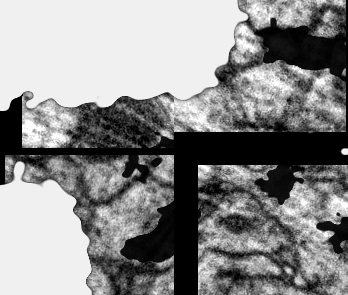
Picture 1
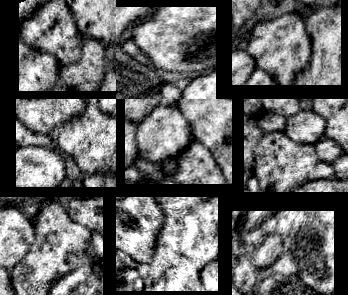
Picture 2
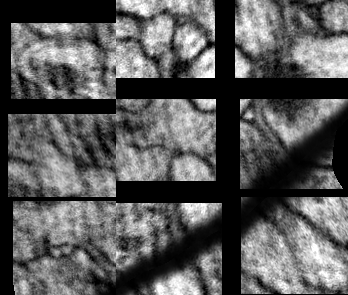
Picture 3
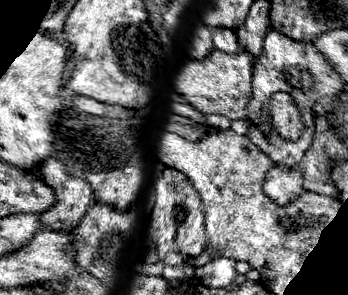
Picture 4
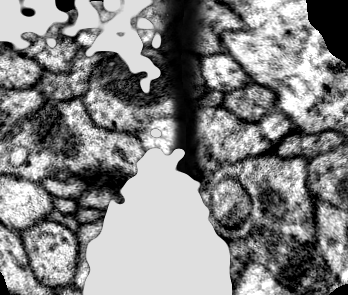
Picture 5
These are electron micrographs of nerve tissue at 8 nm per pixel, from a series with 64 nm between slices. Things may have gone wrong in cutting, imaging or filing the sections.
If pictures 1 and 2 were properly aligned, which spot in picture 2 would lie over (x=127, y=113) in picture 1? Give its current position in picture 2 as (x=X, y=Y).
(x=137, y=86)

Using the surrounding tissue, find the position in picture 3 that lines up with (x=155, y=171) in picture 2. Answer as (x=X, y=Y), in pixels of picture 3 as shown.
(x=165, y=217)

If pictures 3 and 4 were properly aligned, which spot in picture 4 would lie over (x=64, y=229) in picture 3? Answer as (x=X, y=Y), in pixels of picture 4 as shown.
(x=255, y=245)

